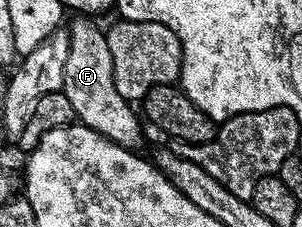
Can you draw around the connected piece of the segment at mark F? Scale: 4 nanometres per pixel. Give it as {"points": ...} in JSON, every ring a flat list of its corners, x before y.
{"points":[[79,16,74,20,75,22,67,28,70,36,69,59,65,60,62,92,67,95,76,119,82,125,106,136,121,147,138,149,141,142,142,121,136,109,116,88,113,56,110,55,107,35,101,26,99,28,91,23,94,21,86,17]]}

